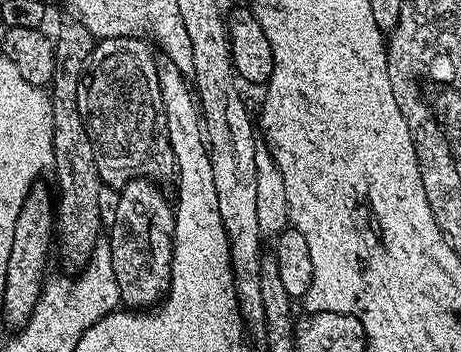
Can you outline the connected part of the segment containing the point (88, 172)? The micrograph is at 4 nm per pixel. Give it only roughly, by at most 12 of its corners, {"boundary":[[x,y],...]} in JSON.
{"boundary":[[94,34],[53,35],[56,252],[86,269],[104,234],[102,190],[78,89]]}

